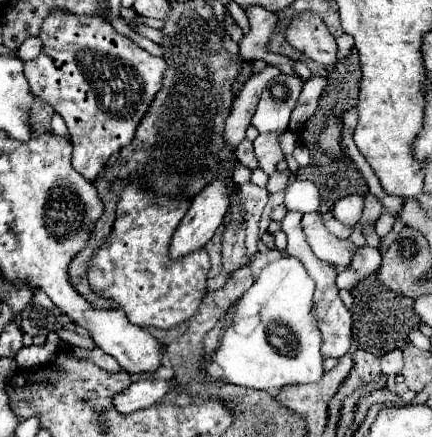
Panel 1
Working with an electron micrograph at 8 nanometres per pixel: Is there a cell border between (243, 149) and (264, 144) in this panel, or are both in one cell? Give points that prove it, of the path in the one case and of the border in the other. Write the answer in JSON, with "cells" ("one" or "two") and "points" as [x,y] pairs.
{"cells":"two","points":[[253,142],[255,157],[259,162],[259,168]]}

